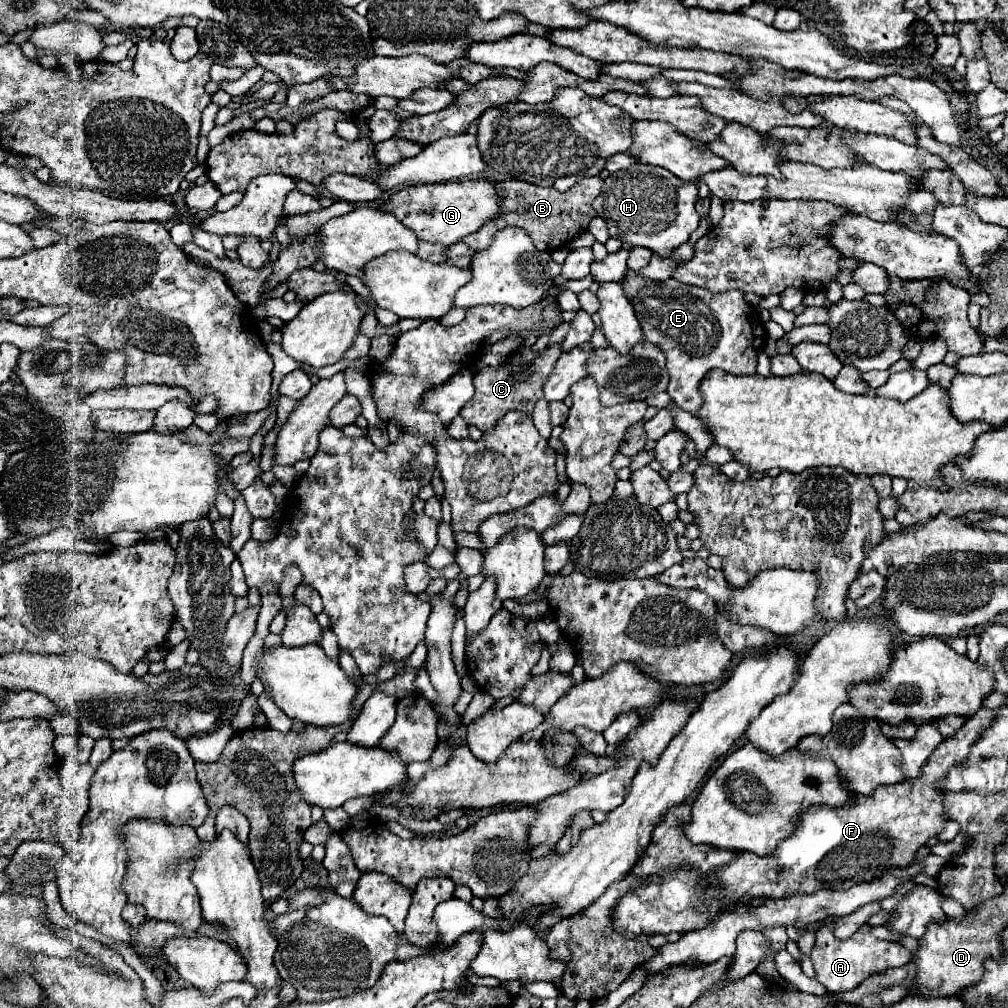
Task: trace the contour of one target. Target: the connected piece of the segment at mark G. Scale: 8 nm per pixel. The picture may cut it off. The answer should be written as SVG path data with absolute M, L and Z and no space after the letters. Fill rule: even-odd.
M458 180L438 184L414 184L394 192L382 210L394 214L406 228L416 232L420 240L442 242L446 246L460 242L468 234L478 232L486 222L502 212L502 198L498 196L496 182L490 180Z

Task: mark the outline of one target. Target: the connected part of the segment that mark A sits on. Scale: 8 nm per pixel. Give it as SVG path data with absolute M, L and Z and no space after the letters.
M828 916L824 924L816 930L816 944L812 948L812 964L816 970L816 980L826 986L828 992L846 992L850 988L856 988L870 972L882 972L886 968L896 968L906 964L912 954L906 946L898 942L880 940L872 934L870 924L862 924L848 940L838 940L834 936L834 924L836 916Z

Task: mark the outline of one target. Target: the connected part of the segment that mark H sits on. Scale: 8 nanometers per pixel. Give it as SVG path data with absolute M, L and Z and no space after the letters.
M634 164L626 170L614 172L604 180L602 192L600 196L594 200L594 208L598 212L598 216L602 220L606 220L608 232L612 238L622 240L624 244L628 244L630 248L634 246L644 246L650 248L654 254L658 256L672 256L674 250L688 242L690 234L698 228L698 212L694 210L698 202L698 186L692 182L682 182L676 176L670 176L670 172L666 172L666 168L658 168L658 166L650 166L650 164Z

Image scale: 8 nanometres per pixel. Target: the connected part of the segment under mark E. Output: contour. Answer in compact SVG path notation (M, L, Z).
M626 272L628 280L622 282L626 296L630 296L636 316L642 324L644 338L658 344L666 352L670 384L668 394L672 400L692 416L702 408L700 382L710 370L724 370L730 374L750 376L756 374L758 354L768 338L758 310L750 306L740 290L710 292L698 286L686 286L678 280L654 282Z

